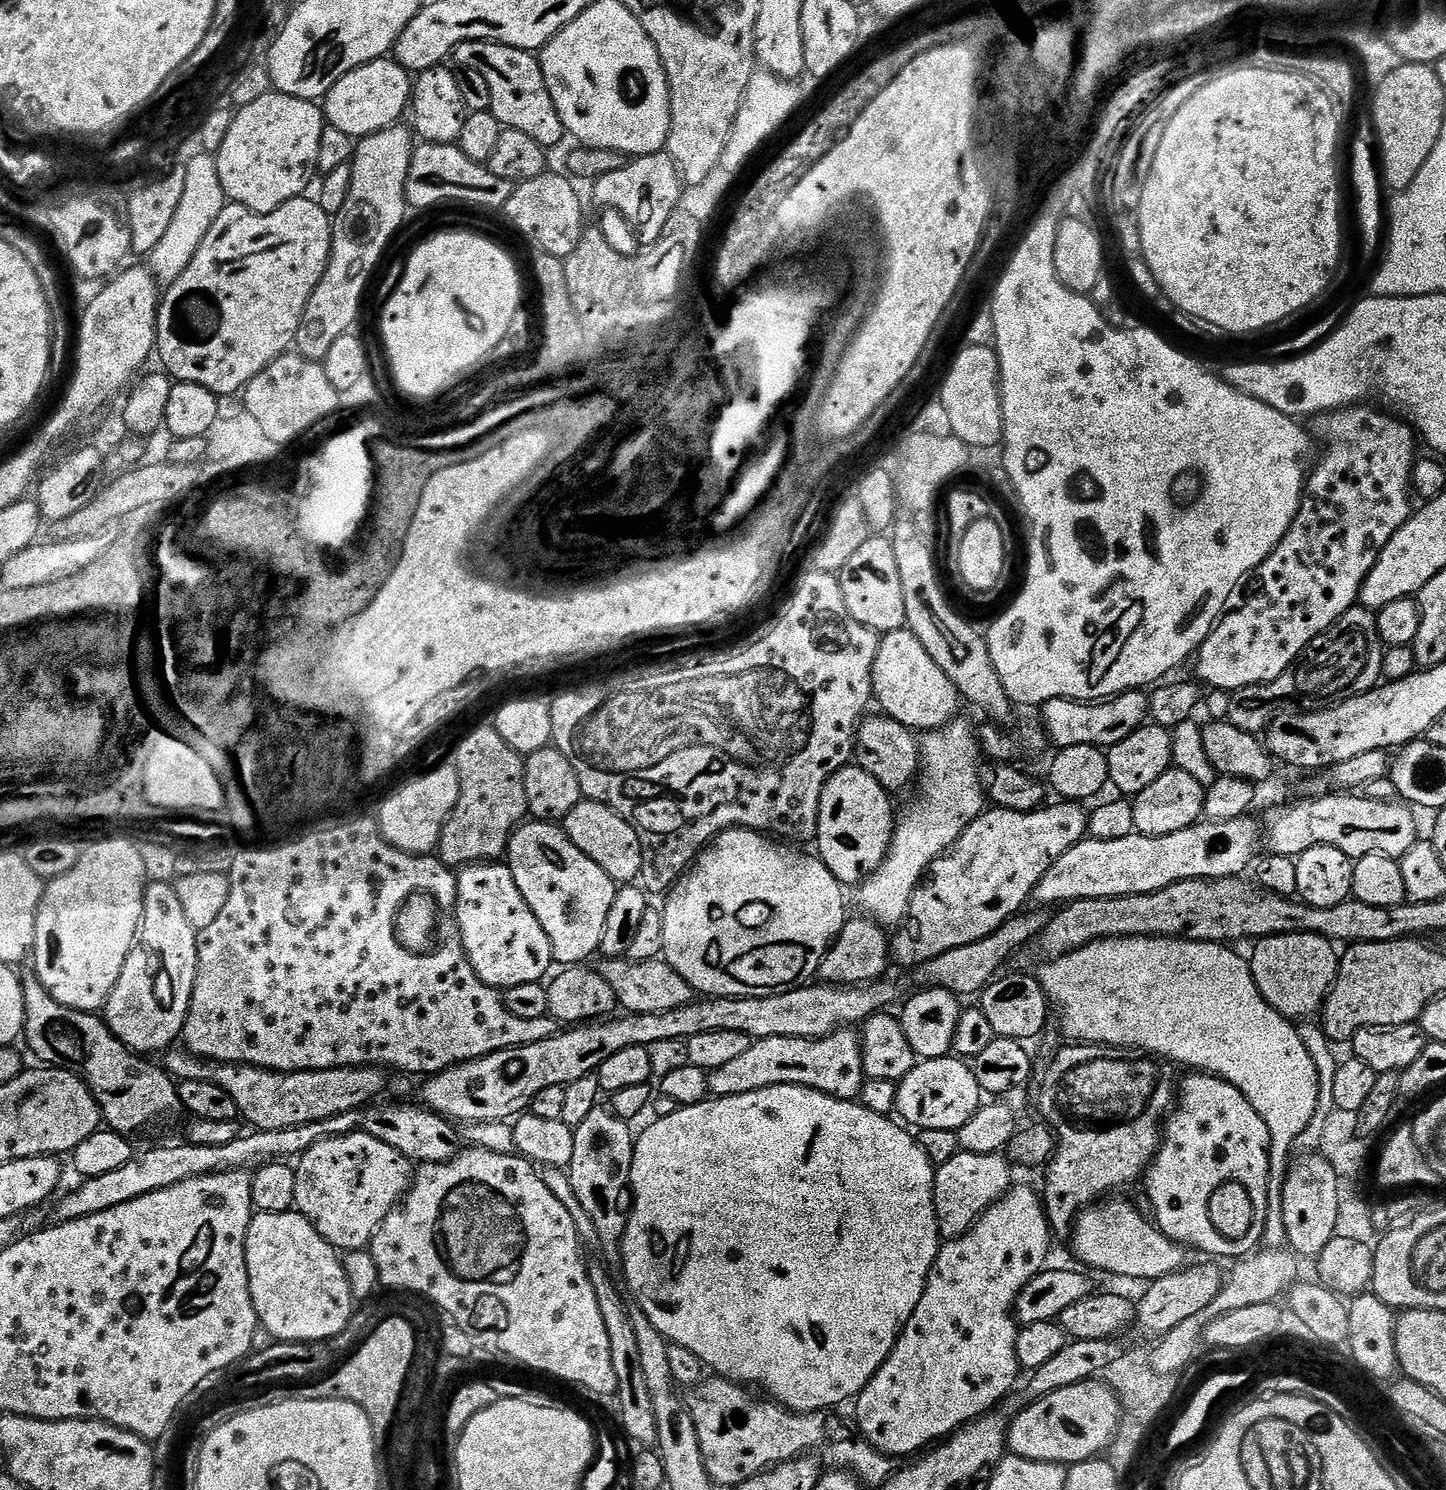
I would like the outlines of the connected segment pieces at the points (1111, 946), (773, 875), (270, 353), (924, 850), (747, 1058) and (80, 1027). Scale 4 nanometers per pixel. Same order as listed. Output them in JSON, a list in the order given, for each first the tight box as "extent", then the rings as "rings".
[{"extent":[1038,936,1318,1248],"rings":[[[1115,936],[1114,938],[1106,938],[1105,940],[1095,940],[1090,942],[1086,946],[1082,946],[1078,950],[1073,952],[1067,952],[1064,956],[1058,956],[1049,959],[1048,964],[1044,964],[1038,971],[1038,979],[1041,986],[1044,988],[1044,993],[1048,995],[1049,1001],[1060,1011],[1060,1028],[1069,1036],[1069,1041],[1083,1042],[1085,1044],[1102,1044],[1109,1048],[1138,1048],[1141,1049],[1164,1062],[1171,1062],[1173,1065],[1179,1066],[1179,1064],[1185,1064],[1185,1069],[1195,1070],[1197,1072],[1209,1072],[1211,1076],[1217,1076],[1222,1078],[1226,1082],[1230,1082],[1234,1086],[1238,1086],[1238,1090],[1242,1090],[1242,1094],[1246,1094],[1246,1102],[1250,1102],[1250,1106],[1254,1106],[1254,1110],[1258,1110],[1258,1118],[1262,1118],[1262,1122],[1266,1122],[1266,1126],[1270,1130],[1270,1150],[1268,1151],[1268,1161],[1270,1162],[1270,1170],[1268,1171],[1268,1205],[1266,1206],[1266,1226],[1264,1227],[1264,1239],[1263,1243],[1268,1248],[1284,1248],[1287,1245],[1288,1239],[1286,1238],[1286,1221],[1282,1218],[1282,1190],[1284,1189],[1284,1179],[1288,1173],[1290,1167],[1290,1157],[1293,1155],[1295,1139],[1298,1138],[1298,1134],[1302,1133],[1305,1128],[1310,1125],[1310,1120],[1314,1117],[1315,1107],[1318,1106],[1318,1070],[1314,1066],[1314,1058],[1310,1058],[1310,1050],[1306,1050],[1305,1044],[1302,1043],[1302,1038],[1298,1038],[1298,1027],[1293,1021],[1287,1020],[1282,1014],[1278,1014],[1278,1010],[1274,1010],[1274,1006],[1270,1006],[1262,998],[1262,994],[1258,990],[1258,986],[1254,982],[1252,977],[1252,966],[1247,959],[1244,960],[1236,952],[1231,952],[1231,947],[1225,946],[1223,943],[1217,942],[1214,944],[1207,944],[1206,942],[1198,942],[1197,940],[1174,940],[1170,936]]]},{"extent":[663,828,846,998],"rings":[[[751,828],[719,832],[663,901],[663,959],[686,978],[693,990],[708,998],[773,996],[805,987],[819,973],[822,958],[844,929],[846,919],[845,889],[819,855],[811,855]]]},{"extent":[155,195,333,396],"rings":[[[307,195],[295,196],[290,202],[278,206],[270,214],[258,214],[251,212],[241,204],[225,203],[222,214],[218,214],[214,226],[206,230],[206,238],[202,238],[202,246],[194,254],[190,266],[182,270],[182,274],[174,283],[167,285],[163,293],[160,308],[156,311],[156,351],[155,355],[160,356],[163,371],[167,372],[176,382],[194,382],[198,386],[206,386],[215,396],[234,396],[243,393],[248,383],[262,371],[270,366],[278,357],[287,353],[295,345],[296,335],[300,329],[300,323],[306,310],[306,302],[310,302],[310,294],[322,282],[322,274],[326,274],[328,260],[332,256],[332,225],[333,217],[322,210],[322,206],[315,200],[308,200]]]},{"extent":[855,718,986,926],"rings":[[[956,718],[943,728],[925,731],[920,740],[920,800],[916,800],[904,813],[899,813],[892,830],[892,841],[888,847],[886,858],[874,874],[867,876],[855,889],[856,904],[863,915],[873,919],[881,926],[899,925],[909,915],[908,904],[912,892],[924,879],[925,873],[940,856],[945,855],[956,840],[986,808],[986,797],[980,785],[980,769],[982,767],[982,749],[978,736]]]},{"extent":[708,1030,865,1100],"rings":[[[841,1030],[823,1036],[820,1040],[807,1040],[806,1038],[753,1040],[746,1054],[741,1054],[739,1058],[733,1058],[727,1066],[718,1066],[718,1070],[708,1073],[708,1091],[713,1097],[733,1096],[734,1094],[750,1094],[750,1090],[762,1090],[779,1084],[797,1084],[803,1088],[825,1092],[827,1096],[833,1096],[839,1100],[856,1100],[865,1079],[860,1037],[855,1031]]]},{"extent":[23,979,180,1134],"rings":[[[25,979],[23,985],[26,1006],[23,1043],[28,1043],[41,1065],[76,1073],[94,1094],[103,1123],[111,1131],[133,1134],[180,1108],[177,1081],[161,1065],[159,1068],[148,1061],[151,1059],[127,1048],[99,1015],[62,1006],[38,979]]]}]

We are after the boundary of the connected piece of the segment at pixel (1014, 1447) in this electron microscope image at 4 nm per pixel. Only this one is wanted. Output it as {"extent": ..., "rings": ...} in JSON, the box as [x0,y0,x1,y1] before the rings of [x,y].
{"extent":[1007,1378,1121,1466],"rings":[[[1093,1378],[1083,1380],[1074,1386],[1066,1386],[1066,1390],[1054,1390],[1022,1409],[1017,1416],[1012,1417],[1008,1425],[1007,1451],[1021,1460],[1037,1460],[1047,1464],[1062,1464],[1071,1466],[1099,1457],[1104,1447],[1106,1449],[1117,1436],[1121,1419],[1121,1402],[1117,1393],[1103,1379]]]}

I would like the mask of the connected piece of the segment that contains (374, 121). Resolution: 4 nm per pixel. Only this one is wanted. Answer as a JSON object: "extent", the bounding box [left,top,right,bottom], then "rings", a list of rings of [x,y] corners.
{"extent":[322,59,413,138],"rings":[[[395,59],[372,60],[350,70],[329,90],[322,101],[327,127],[342,130],[354,138],[363,138],[401,123],[400,115],[407,113],[412,99],[413,77]]]}

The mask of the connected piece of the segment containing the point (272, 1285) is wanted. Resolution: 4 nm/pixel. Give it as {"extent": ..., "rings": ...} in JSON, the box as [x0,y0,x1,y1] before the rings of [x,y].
{"extent":[246,1211,354,1342],"rings":[[[298,1211],[282,1214],[256,1212],[246,1234],[246,1270],[250,1298],[254,1302],[258,1324],[265,1327],[276,1342],[335,1341],[354,1315],[354,1299],[341,1253],[333,1248],[312,1223]]]}

